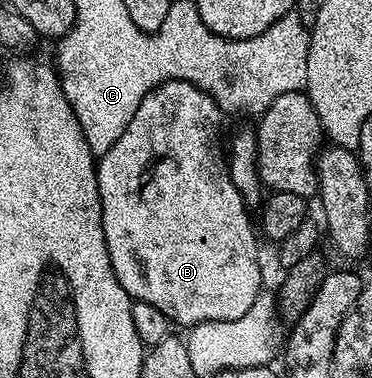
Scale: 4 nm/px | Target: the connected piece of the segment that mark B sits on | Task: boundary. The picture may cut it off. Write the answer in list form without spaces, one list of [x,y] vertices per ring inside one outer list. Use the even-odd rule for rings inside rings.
[[[164,81],[162,85],[155,87],[141,100],[131,123],[127,123],[123,135],[119,135],[119,139],[115,139],[115,147],[107,150],[97,161],[103,235],[107,239],[111,267],[115,271],[119,283],[127,290],[133,301],[151,303],[151,307],[159,307],[159,311],[163,311],[163,315],[167,315],[174,326],[192,327],[208,321],[239,319],[239,315],[247,315],[247,311],[251,311],[255,299],[263,292],[261,261],[257,258],[259,233],[254,222],[253,225],[249,222],[250,210],[239,195],[229,174],[227,157],[223,152],[223,145],[221,149],[221,137],[217,134],[217,124],[221,120],[223,120],[223,114],[217,108],[217,103],[210,93],[204,93],[198,85],[192,85],[189,81]]]

